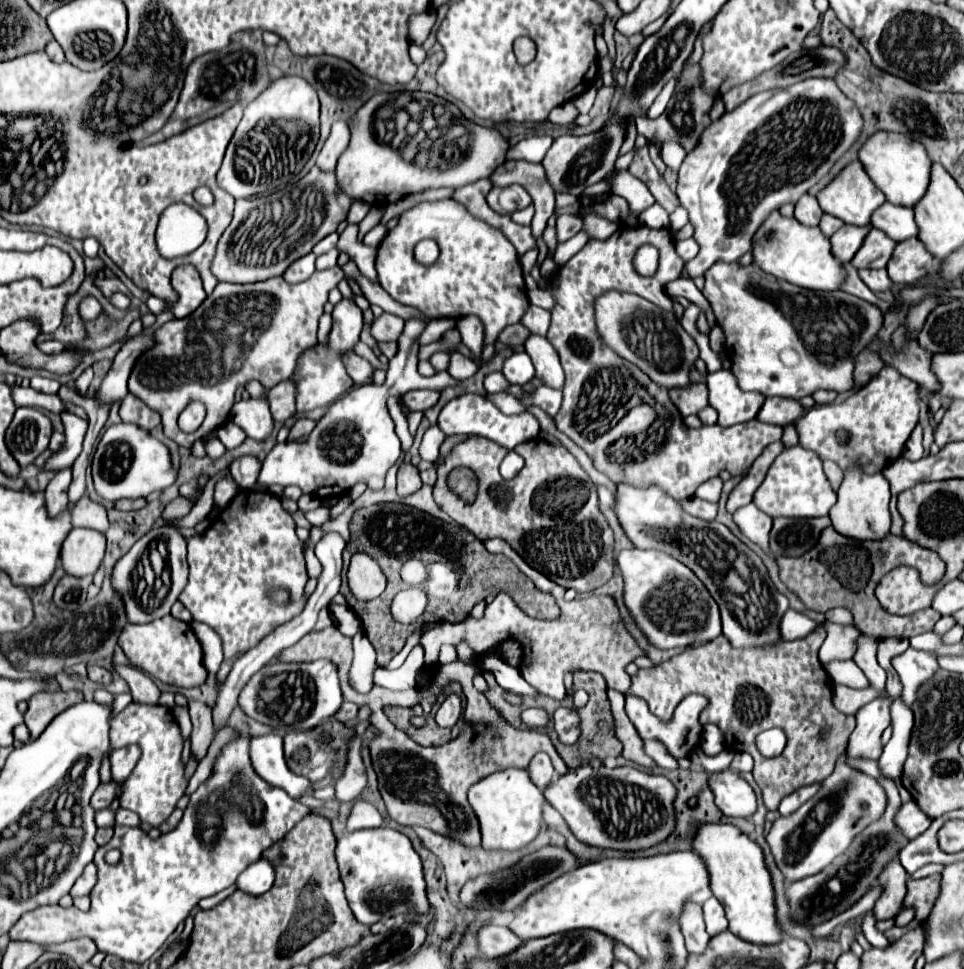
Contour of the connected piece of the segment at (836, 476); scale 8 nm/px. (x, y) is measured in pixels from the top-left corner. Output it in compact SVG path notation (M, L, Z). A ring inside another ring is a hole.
M826 460L824 462L824 474L828 476L828 480L830 480L830 486L834 488L834 492L840 488L840 484L842 484L842 478L844 478L844 472L834 464L834 462L830 462L830 460Z

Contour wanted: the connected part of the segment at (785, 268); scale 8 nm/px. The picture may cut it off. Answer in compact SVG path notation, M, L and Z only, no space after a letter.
M774 210L754 234L752 256L754 264L764 272L810 290L838 290L846 276L840 262L830 252L830 240L820 228L804 226L796 218L782 216L778 210Z

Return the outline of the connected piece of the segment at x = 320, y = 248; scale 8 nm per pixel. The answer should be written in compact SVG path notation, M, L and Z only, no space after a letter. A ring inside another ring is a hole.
M332 232L332 234L328 234L326 238L322 238L316 246L314 246L314 254L316 256L320 256L320 254L326 254L326 252L330 252L332 248L336 248L336 242L338 242L338 232Z

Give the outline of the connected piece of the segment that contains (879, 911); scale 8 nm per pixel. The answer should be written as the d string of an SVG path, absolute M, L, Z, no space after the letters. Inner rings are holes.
M892 860L884 868L882 876L878 878L878 884L884 884L884 894L874 906L876 920L888 920L898 916L898 912L904 908L906 880L908 880L908 872L902 868L900 860Z

